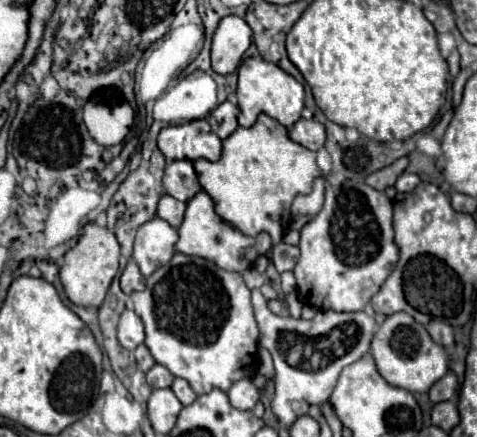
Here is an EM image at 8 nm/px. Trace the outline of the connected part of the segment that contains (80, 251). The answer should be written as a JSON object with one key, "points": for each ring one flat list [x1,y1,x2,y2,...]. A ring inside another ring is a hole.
{"points":[[88,223,84,227,84,233,78,239,76,247,70,249,62,259,62,267,60,267,62,277,60,279,64,279,62,285,66,289,68,299,82,307,98,307,102,303,114,275,118,273,118,257,120,257,120,245,118,245,114,233,110,233,108,227,98,227,96,223],[92,265,104,265,104,273,100,267,92,267]]}

